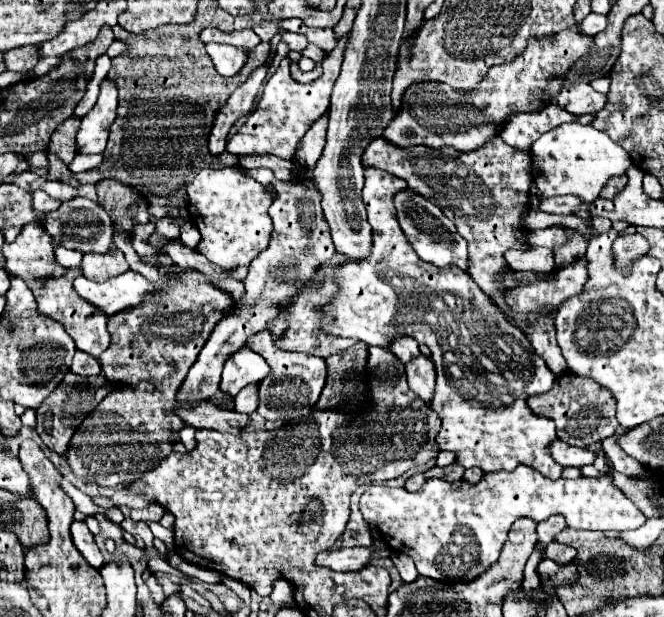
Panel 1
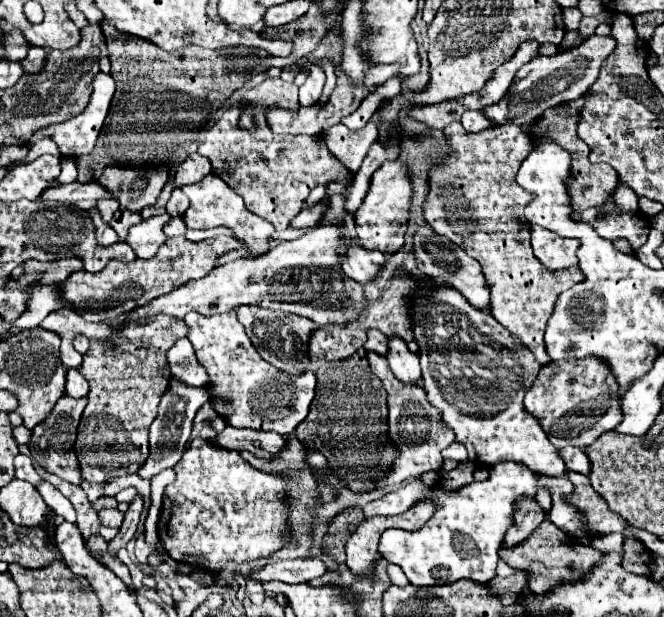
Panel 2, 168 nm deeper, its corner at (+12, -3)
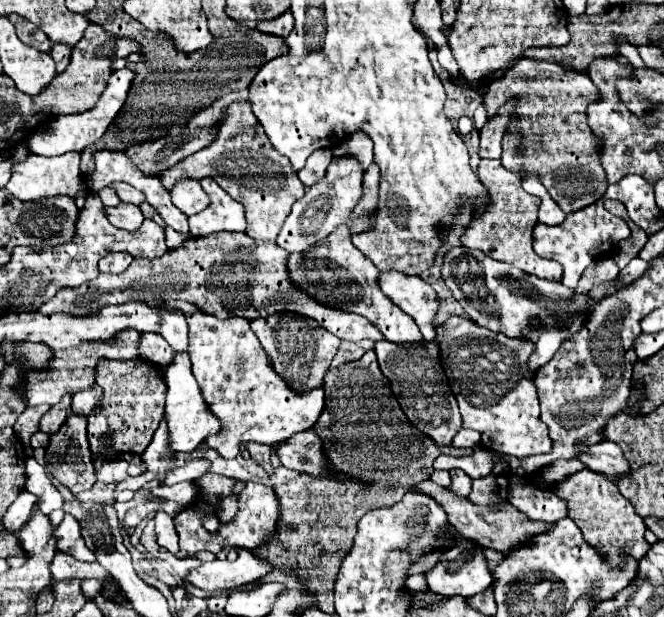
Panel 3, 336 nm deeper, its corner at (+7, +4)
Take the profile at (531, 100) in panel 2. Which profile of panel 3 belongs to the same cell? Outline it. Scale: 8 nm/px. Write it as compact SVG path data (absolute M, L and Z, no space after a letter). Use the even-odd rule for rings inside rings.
M515 99L507 101L501 109L499 115L489 119L485 127L481 129L481 143L479 143L479 157L481 159L501 159L501 139L505 133L505 125L509 123L509 113L515 109Z

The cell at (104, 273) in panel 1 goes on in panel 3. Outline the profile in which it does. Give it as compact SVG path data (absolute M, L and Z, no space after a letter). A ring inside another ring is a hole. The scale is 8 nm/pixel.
M215 233L209 237L187 239L181 247L167 251L159 259L137 259L129 265L127 271L119 275L101 273L97 279L69 291L57 291L53 299L49 299L39 311L41 313L71 313L85 315L103 305L111 303L127 303L127 301L145 301L145 299L183 299L195 305L199 311L209 311L209 315L217 315L225 319L225 315L241 315L243 319L265 319L265 315L293 311L297 315L305 315L315 319L329 333L337 335L345 341L381 341L383 335L373 327L365 317L353 315L349 311L337 311L333 307L325 307L315 299L309 299L303 291L297 291L293 283L289 283L289 273L285 271L285 259L289 253L277 243L265 243L251 239L245 233Z

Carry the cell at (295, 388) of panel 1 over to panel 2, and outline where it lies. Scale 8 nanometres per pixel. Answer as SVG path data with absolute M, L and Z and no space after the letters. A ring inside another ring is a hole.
M234 312L228 314L188 314L188 340L192 342L198 362L210 374L206 386L214 410L226 418L226 424L236 428L270 430L276 434L290 434L306 418L310 402L314 398L316 376L304 372L290 376L268 364L248 340L244 326L238 322Z

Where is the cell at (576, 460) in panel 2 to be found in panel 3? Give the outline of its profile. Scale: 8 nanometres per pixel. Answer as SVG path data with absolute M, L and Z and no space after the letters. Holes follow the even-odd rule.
M601 441L597 445L585 445L581 443L581 455L579 459L593 471L597 473L603 473L607 477L613 477L613 479L619 479L619 477L625 477L629 475L629 463L627 459L623 457L623 451L617 443L613 441Z

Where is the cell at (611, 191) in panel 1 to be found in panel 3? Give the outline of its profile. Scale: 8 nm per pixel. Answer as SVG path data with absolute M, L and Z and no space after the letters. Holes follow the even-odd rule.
M521 59L515 65L515 71L507 73L505 77L493 81L489 85L489 91L483 97L485 109L487 109L487 119L497 115L501 103L507 103L513 95L517 95L517 121L509 123L503 135L503 155L501 163L505 169L513 173L523 173L523 175L537 175L549 195L557 201L563 213L573 213L579 211L581 207L587 207L601 199L601 195L607 189L607 177L601 165L601 139L597 139L587 123L587 105L597 99L597 87L585 73L571 73L561 69L555 63L539 63L531 59Z

